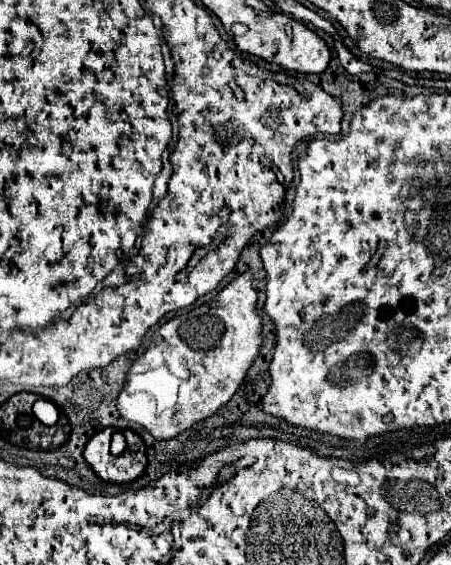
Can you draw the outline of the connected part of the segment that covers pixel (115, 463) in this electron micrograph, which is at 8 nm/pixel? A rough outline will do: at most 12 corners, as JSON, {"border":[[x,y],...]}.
{"border":[[116,428],[100,430],[84,458],[110,484],[126,484],[146,470],[146,446],[126,434],[120,458],[110,454]]}

